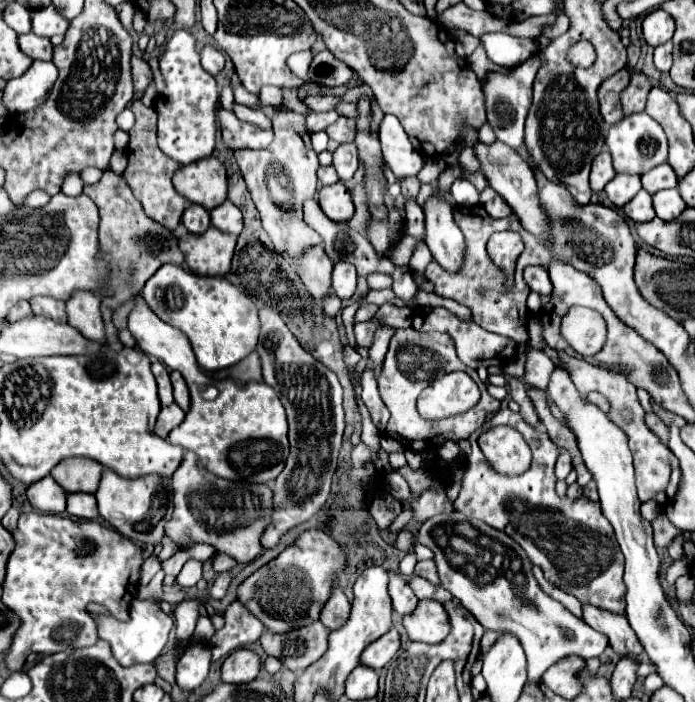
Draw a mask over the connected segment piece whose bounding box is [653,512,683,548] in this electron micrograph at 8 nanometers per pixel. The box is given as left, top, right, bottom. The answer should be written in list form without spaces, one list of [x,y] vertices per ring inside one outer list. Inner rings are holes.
[[[661,512],[655,520],[653,520],[653,532],[655,532],[655,546],[657,548],[667,548],[679,534],[679,532],[671,522],[669,518],[665,516],[665,512]]]

